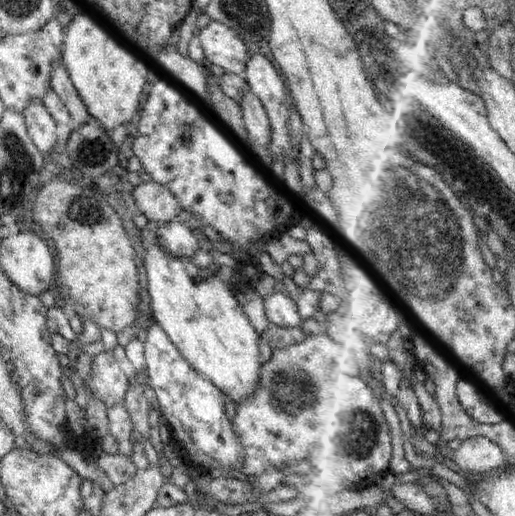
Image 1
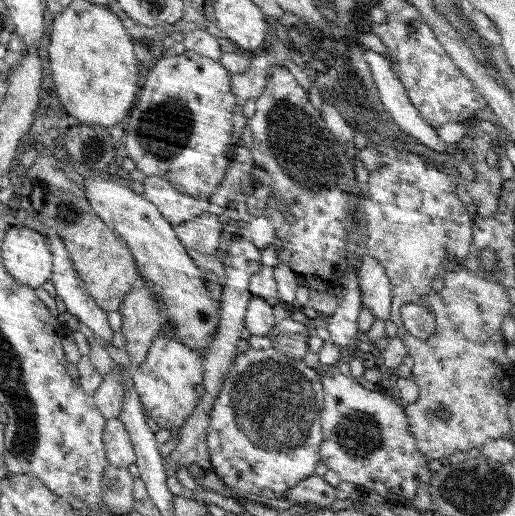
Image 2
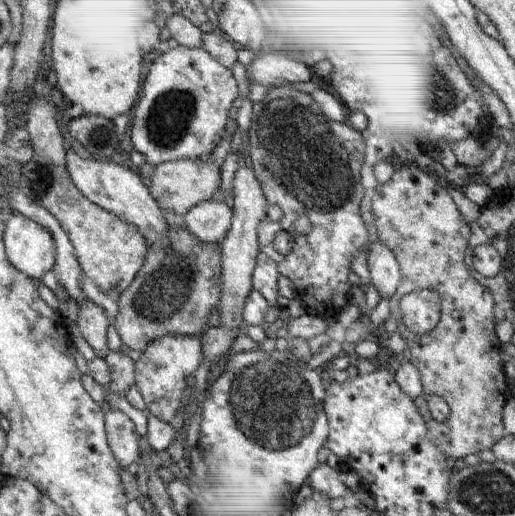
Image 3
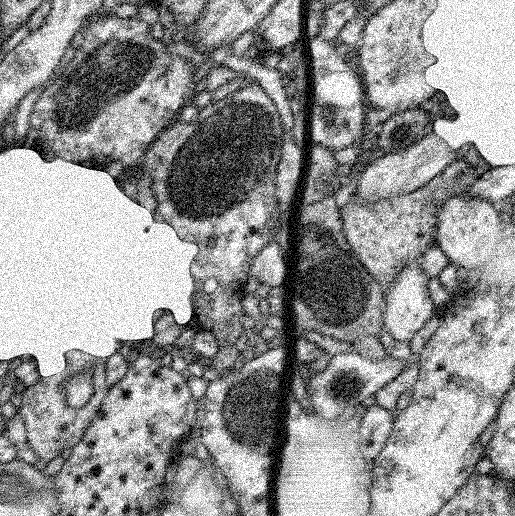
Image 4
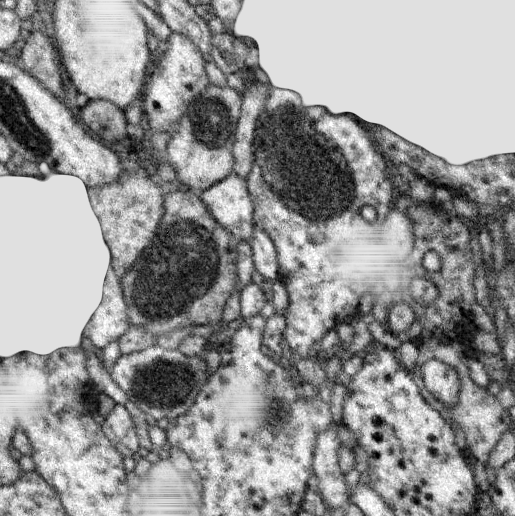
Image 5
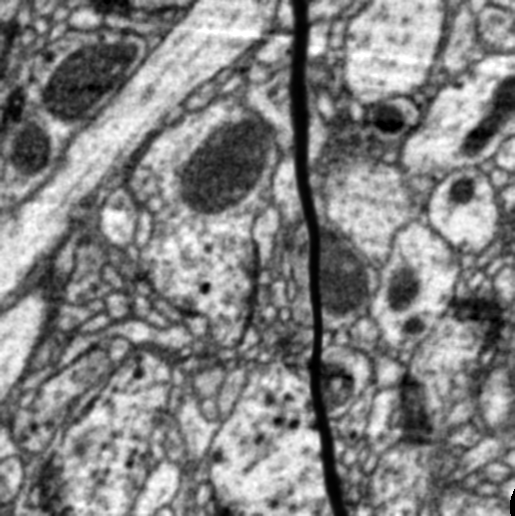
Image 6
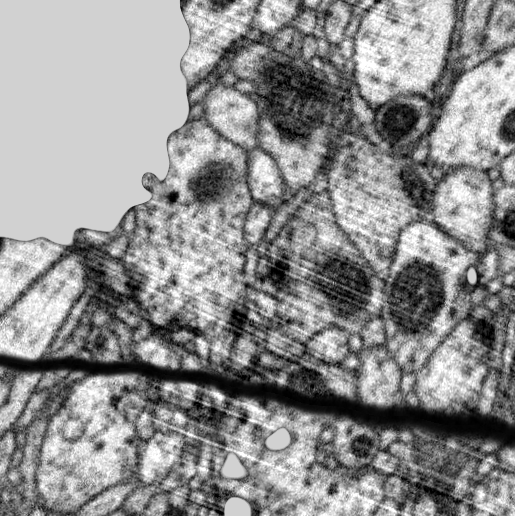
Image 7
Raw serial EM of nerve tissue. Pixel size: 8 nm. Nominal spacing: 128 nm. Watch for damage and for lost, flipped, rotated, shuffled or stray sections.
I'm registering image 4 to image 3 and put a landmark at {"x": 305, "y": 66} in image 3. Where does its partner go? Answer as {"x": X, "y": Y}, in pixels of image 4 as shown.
{"x": 224, "y": 66}

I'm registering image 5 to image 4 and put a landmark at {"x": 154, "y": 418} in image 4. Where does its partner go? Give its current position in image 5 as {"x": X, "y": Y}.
{"x": 372, "y": 418}

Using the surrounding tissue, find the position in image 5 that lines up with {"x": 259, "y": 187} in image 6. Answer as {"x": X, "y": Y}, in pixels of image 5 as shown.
{"x": 270, "y": 189}

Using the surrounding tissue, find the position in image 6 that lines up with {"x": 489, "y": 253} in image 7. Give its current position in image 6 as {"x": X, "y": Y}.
{"x": 483, "y": 241}

